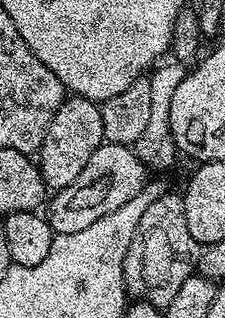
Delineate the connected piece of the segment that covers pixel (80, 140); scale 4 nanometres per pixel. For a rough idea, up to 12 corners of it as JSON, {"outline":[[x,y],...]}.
{"outline":[[67,96],[37,165],[48,191],[73,184],[105,139],[99,107]]}

